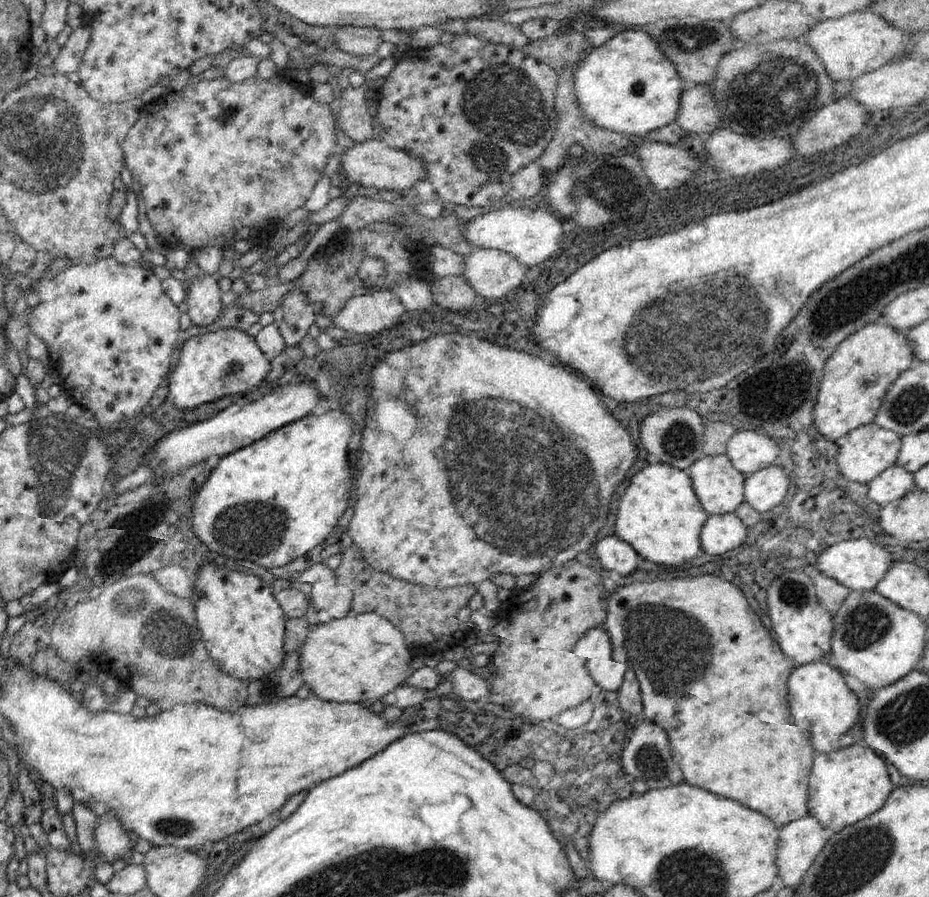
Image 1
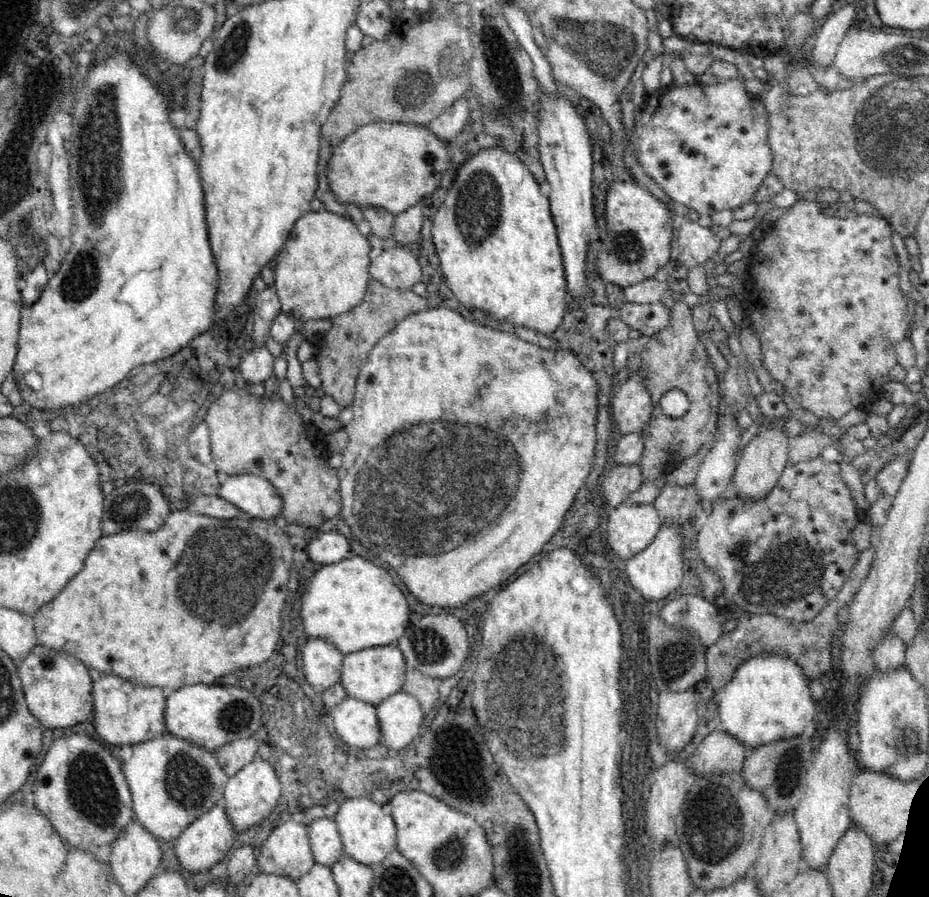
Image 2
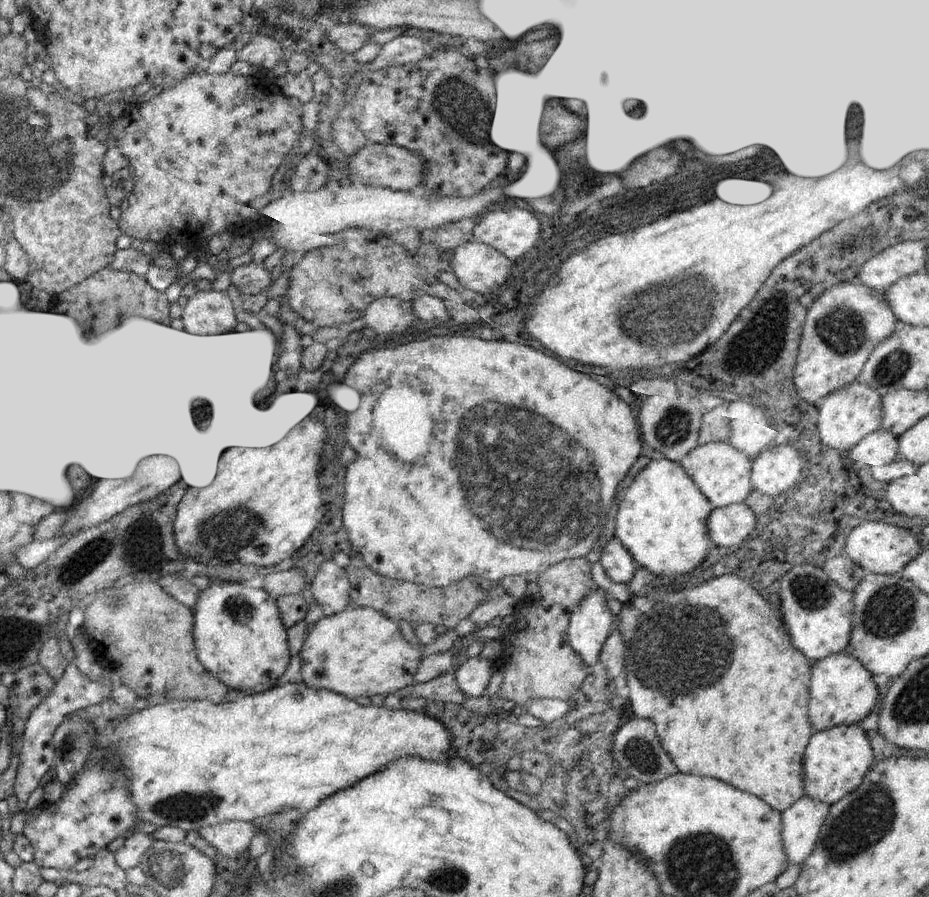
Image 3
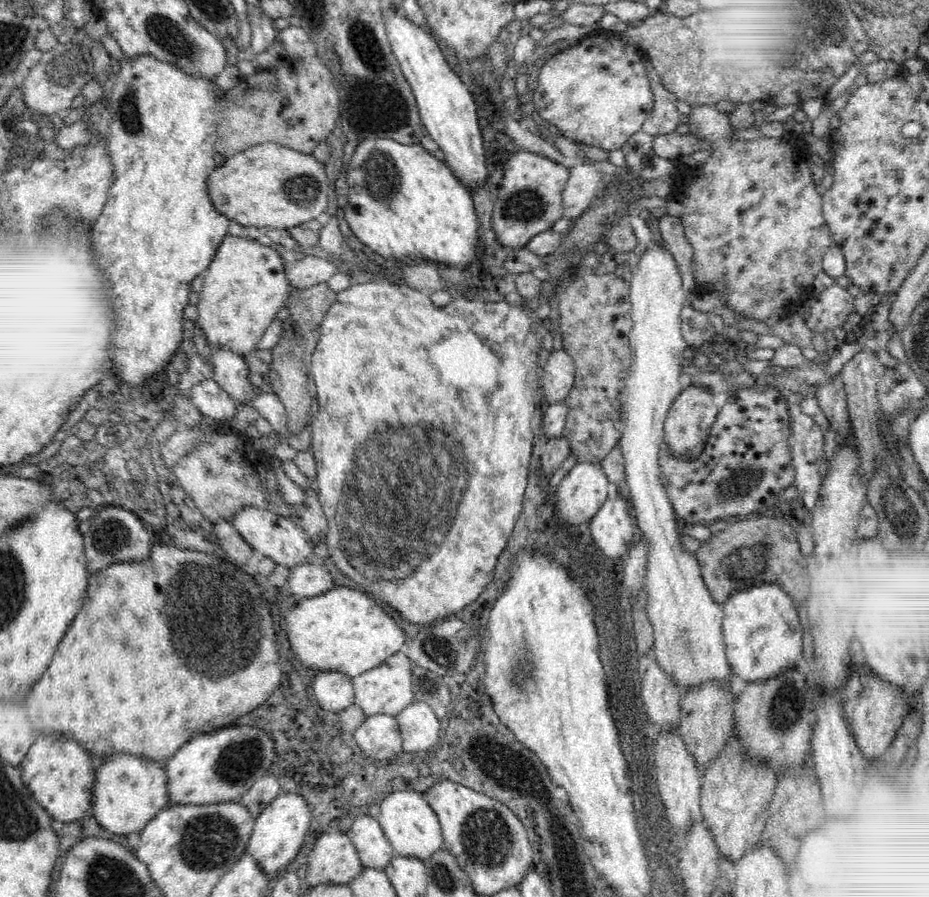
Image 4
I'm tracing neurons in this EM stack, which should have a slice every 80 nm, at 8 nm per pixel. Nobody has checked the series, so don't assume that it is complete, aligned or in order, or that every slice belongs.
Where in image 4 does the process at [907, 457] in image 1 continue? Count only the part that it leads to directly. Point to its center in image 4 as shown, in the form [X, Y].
[408, 879]

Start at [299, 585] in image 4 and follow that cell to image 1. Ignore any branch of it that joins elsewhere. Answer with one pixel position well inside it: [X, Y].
[617, 557]

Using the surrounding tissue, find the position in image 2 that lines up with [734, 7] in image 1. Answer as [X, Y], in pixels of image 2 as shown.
[807, 809]

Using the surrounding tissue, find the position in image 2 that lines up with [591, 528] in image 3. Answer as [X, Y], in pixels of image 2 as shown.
[360, 537]

